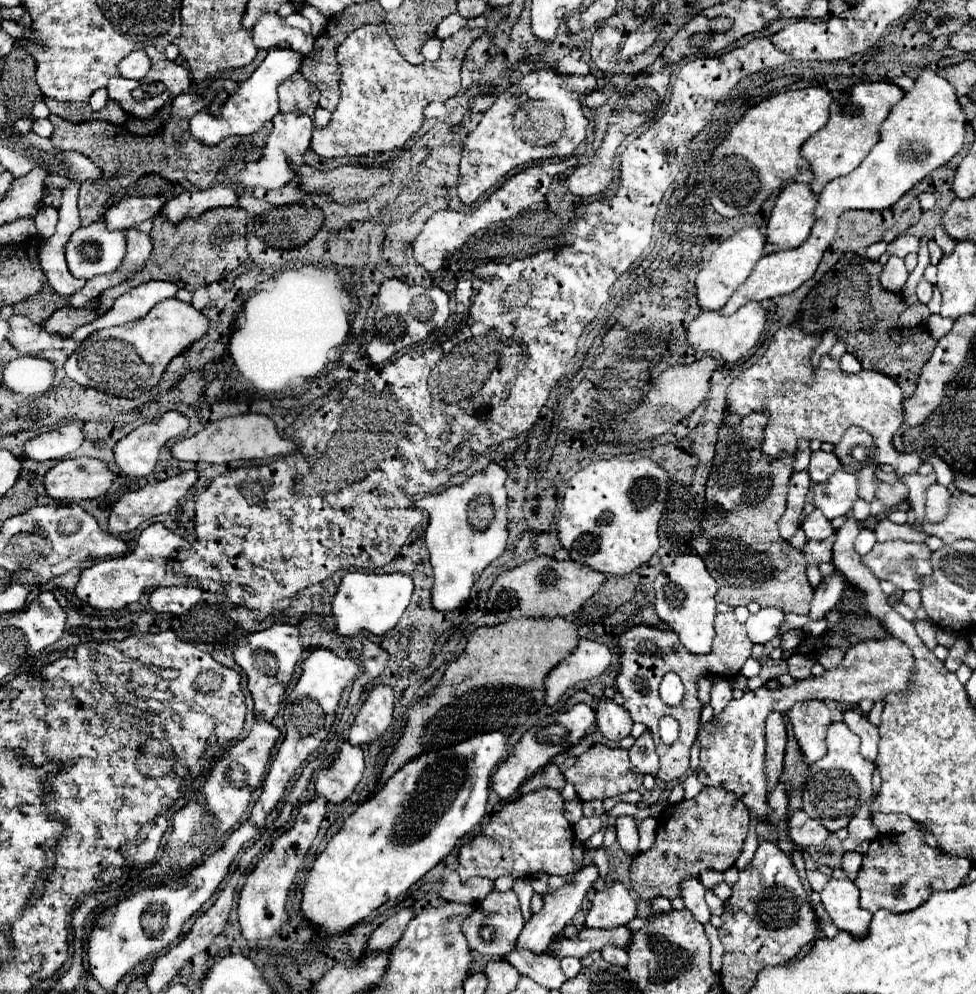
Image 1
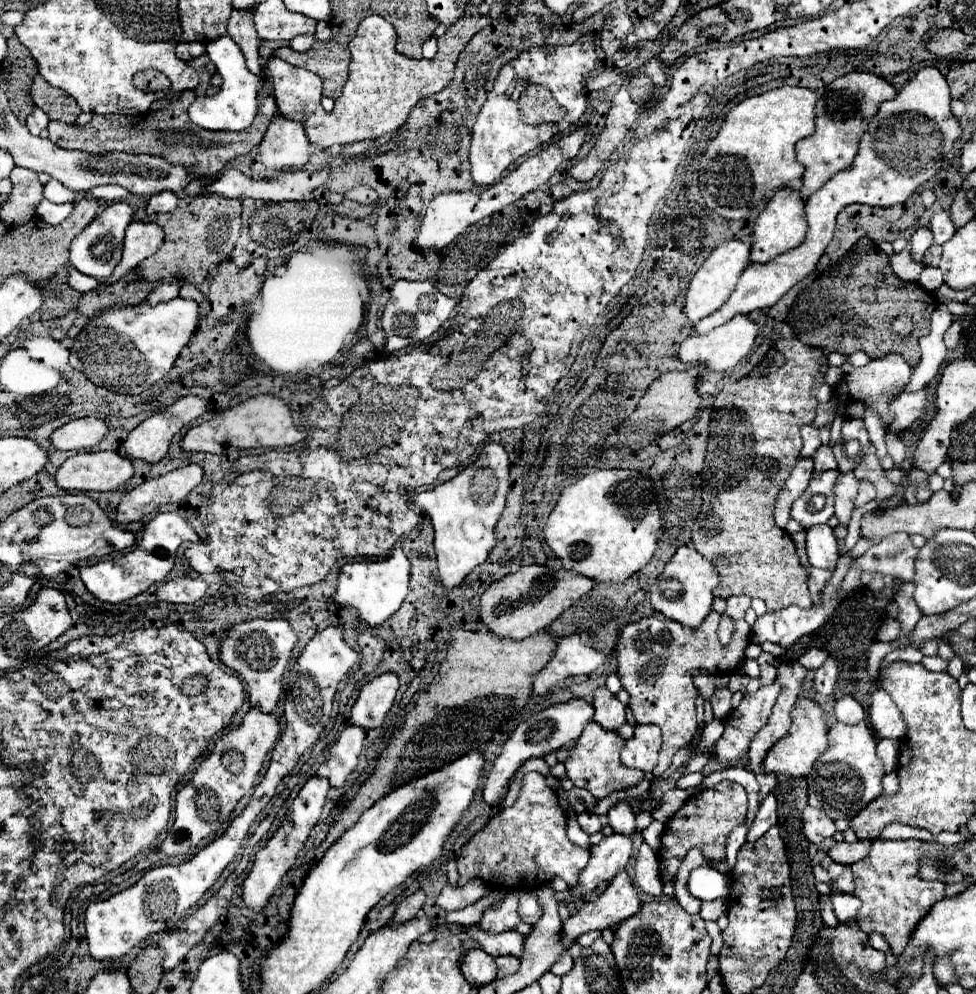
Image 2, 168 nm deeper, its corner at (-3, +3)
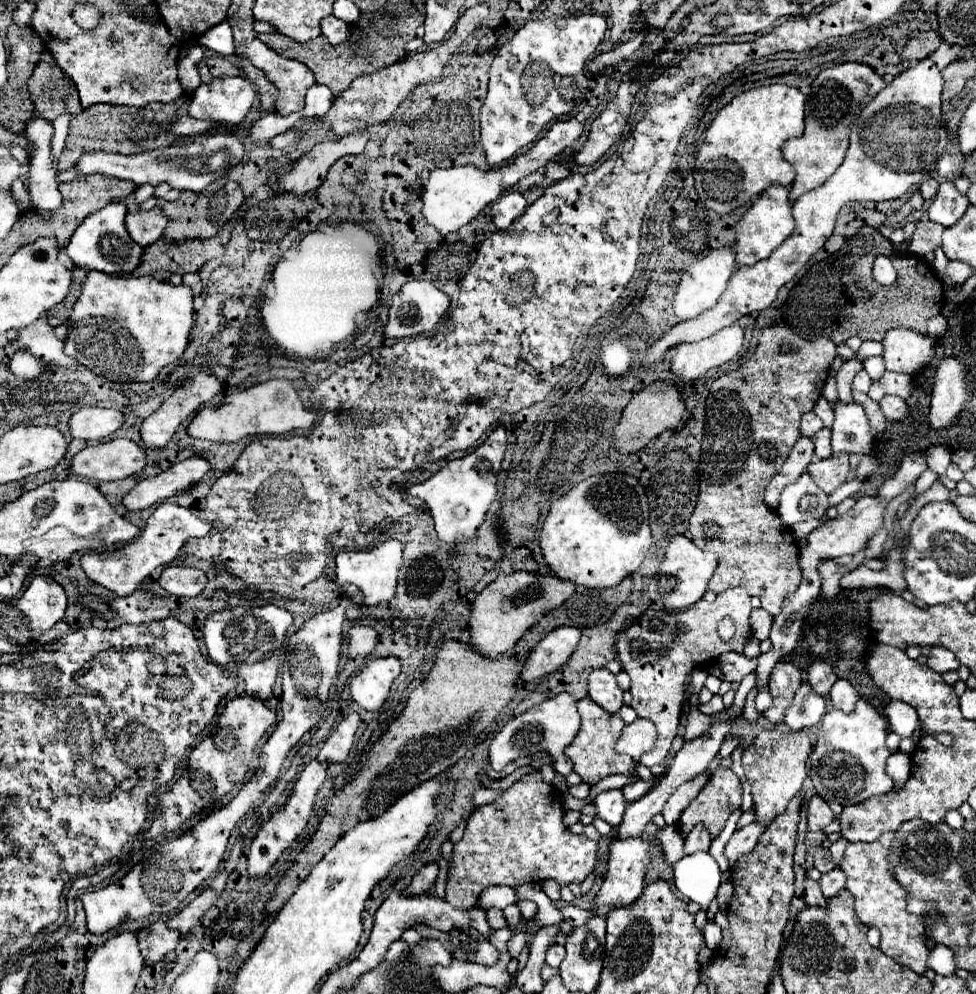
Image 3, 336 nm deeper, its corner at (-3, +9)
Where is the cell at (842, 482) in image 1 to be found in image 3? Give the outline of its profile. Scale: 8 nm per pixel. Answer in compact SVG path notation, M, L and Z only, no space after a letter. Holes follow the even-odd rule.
M803 473L797 481L783 489L777 515L781 523L793 525L797 521L807 521L827 511L827 495L821 491L809 473Z

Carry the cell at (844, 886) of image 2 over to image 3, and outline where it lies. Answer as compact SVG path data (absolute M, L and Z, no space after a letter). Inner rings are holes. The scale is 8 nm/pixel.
M833 869L819 879L819 885L825 897L835 897L845 887L845 873L841 869Z

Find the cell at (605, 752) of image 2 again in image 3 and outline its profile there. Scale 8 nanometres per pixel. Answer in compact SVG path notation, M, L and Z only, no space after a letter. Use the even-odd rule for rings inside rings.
M583 697L581 701L577 701L577 709L581 715L581 729L573 739L573 743L565 749L565 755L575 763L575 773L581 775L581 779L589 785L609 775L627 773L631 769L631 757L615 751L615 743L621 737L621 731L625 725L619 713L609 715L605 709L597 707L597 703L593 703L589 697Z

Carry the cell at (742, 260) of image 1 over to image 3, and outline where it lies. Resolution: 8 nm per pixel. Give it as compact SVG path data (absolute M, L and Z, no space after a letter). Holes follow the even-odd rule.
M721 247L711 251L707 257L699 259L697 263L693 263L681 277L679 285L677 285L677 293L673 297L673 313L677 315L679 321L687 321L687 319L695 319L699 317L703 311L711 309L717 299L721 297L721 293L727 287L729 277L737 271L737 261L735 261L735 253L729 247Z

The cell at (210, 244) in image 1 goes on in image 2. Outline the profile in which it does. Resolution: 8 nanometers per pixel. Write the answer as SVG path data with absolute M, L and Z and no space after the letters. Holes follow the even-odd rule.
M189 195L179 199L179 205L173 213L155 215L155 223L163 229L165 241L137 267L137 277L141 281L177 283L179 287L185 283L201 287L209 275L209 269L225 261L235 249L235 241L241 233L241 201L221 195Z

